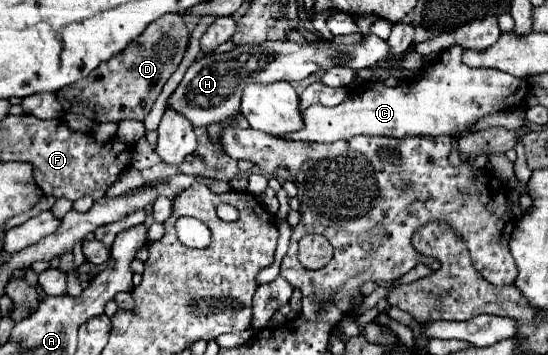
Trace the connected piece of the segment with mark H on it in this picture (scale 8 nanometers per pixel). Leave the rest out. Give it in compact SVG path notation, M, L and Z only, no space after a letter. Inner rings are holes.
M364 35L362 45L336 45L336 47L316 47L316 45L296 45L292 41L264 41L262 45L242 45L222 55L204 55L196 59L186 71L184 79L176 91L168 97L168 109L178 111L194 127L208 127L214 123L232 127L240 115L240 97L248 83L270 85L276 81L300 81L318 69L330 69L334 65L344 65L352 69L374 67L382 57L388 55L388 45L376 35Z

